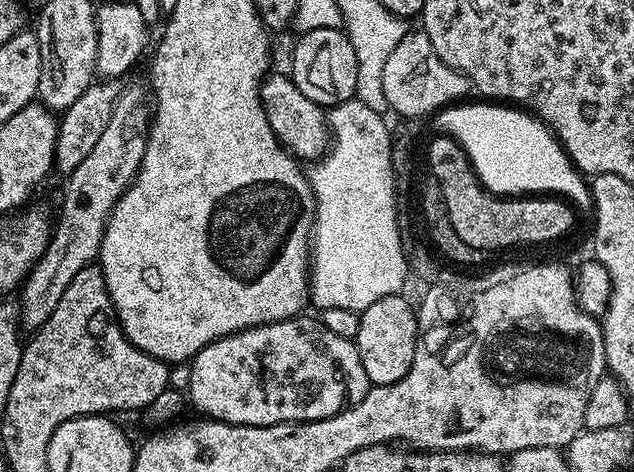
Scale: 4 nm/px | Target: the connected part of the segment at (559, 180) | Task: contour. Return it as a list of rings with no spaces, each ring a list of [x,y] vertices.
[[[495,102],[467,103],[442,109],[434,120],[440,133],[462,144],[480,184],[487,191],[507,198],[516,194],[558,194],[576,209],[592,207],[588,181],[580,175],[562,144],[542,120],[515,106],[500,106]]]

